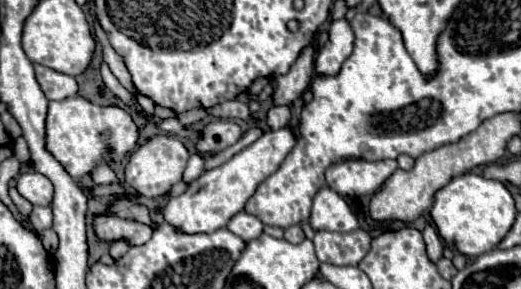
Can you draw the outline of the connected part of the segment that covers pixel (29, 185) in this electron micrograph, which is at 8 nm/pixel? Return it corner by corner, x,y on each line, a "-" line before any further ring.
24,171
16,179
18,193
28,199
32,205
50,205
52,203
52,183
38,171

